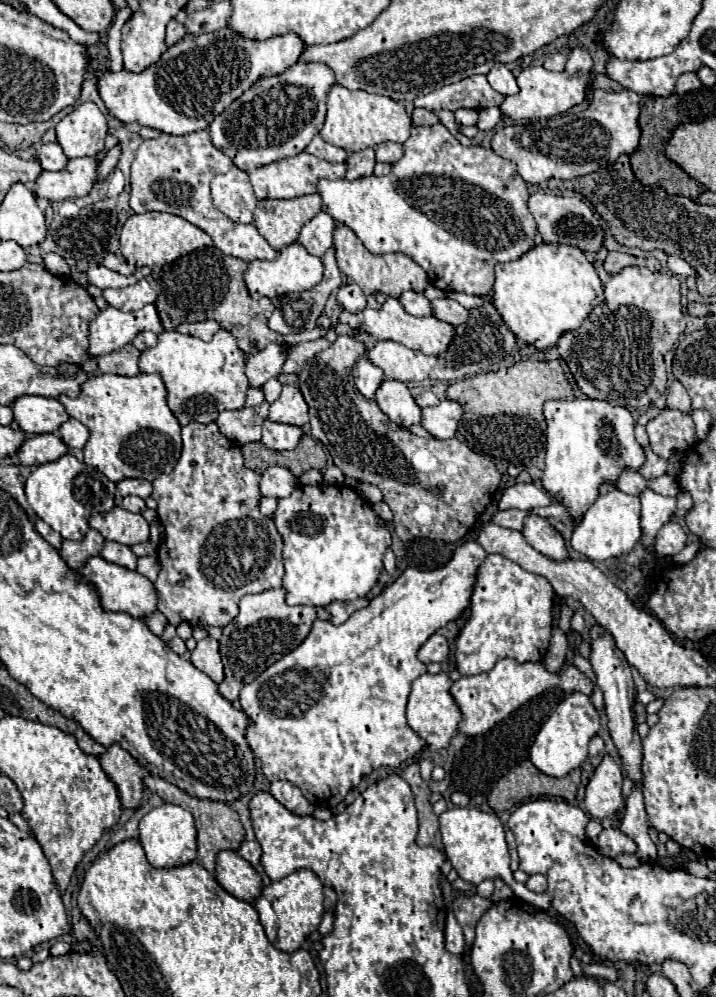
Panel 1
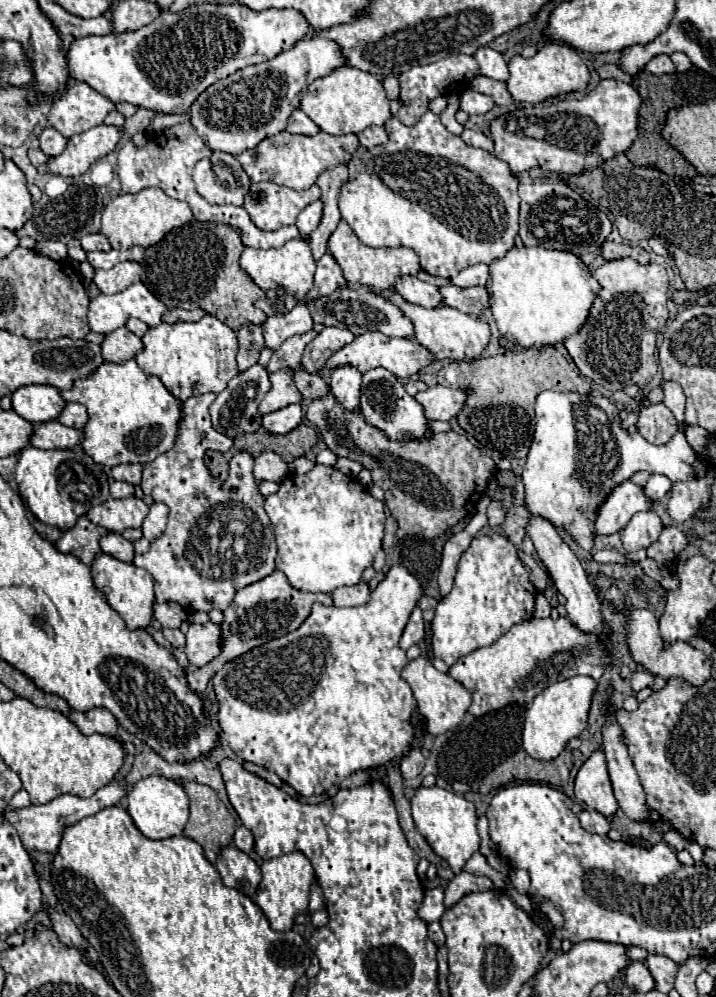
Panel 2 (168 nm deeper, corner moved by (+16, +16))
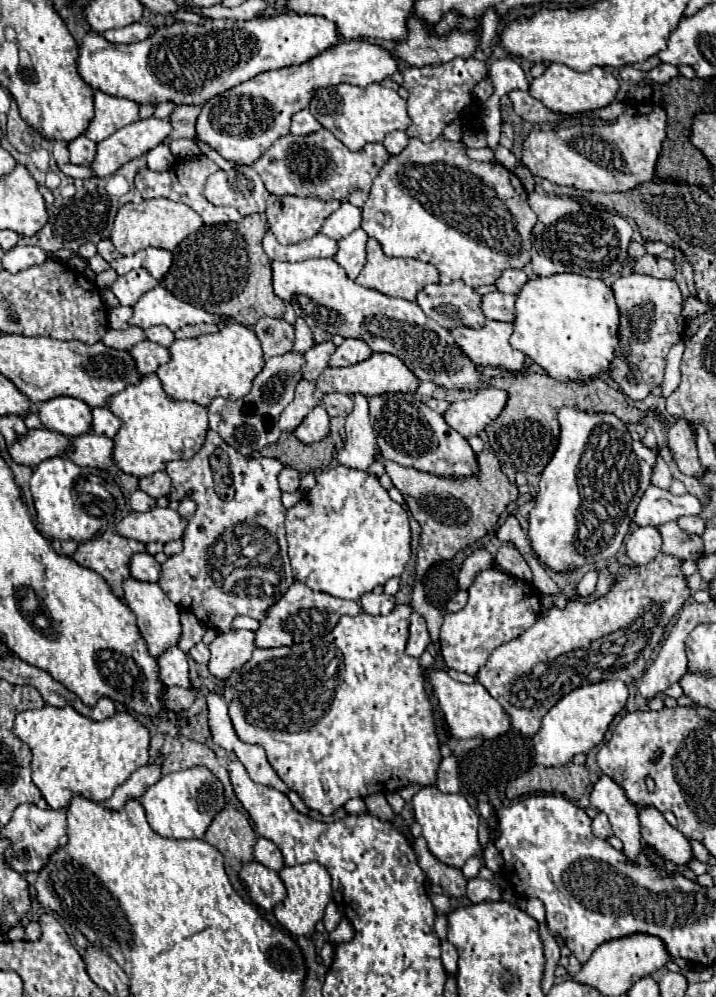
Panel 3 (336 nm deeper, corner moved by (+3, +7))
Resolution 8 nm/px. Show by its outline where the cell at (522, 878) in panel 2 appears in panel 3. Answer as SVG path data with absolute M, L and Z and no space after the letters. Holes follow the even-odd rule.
M527 899L527 901L525 901L525 911L527 911L533 919L537 919L539 923L545 923L545 907L543 907L543 903L541 903L539 899Z

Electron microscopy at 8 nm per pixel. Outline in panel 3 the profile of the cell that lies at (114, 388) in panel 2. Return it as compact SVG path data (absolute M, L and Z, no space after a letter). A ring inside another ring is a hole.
M155 373L141 377L137 385L129 385L125 391L113 395L107 409L111 409L123 421L117 437L113 439L115 465L123 473L135 477L165 471L165 465L173 459L191 459L205 443L205 435L209 431L207 407L193 401L171 399L163 391L163 385Z

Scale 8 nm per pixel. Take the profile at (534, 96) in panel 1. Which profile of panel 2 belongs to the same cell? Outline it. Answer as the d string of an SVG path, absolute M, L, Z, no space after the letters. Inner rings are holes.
M556 42L542 46L532 58L524 58L520 54L512 56L508 68L510 68L510 80L506 82L506 86L508 86L508 92L512 94L512 98L518 102L520 100L542 102L542 100L558 96L558 94L584 90L590 80L590 72L586 68L586 64L582 62L582 58L576 54L576 50L572 46L556 44Z

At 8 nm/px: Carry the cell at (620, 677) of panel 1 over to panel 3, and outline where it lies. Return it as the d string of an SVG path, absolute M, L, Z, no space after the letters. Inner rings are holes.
M653 807L641 809L639 819L641 819L643 839L663 859L667 859L667 861L671 861L675 865L687 865L693 859L689 839L685 839L675 827L671 827L657 809L653 809Z

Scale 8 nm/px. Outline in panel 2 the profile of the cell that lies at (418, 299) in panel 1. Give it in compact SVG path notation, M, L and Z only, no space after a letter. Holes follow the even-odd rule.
M398 276L394 290L404 296L410 304L418 304L424 308L436 308L442 306L440 290L432 284L420 282L416 276Z

